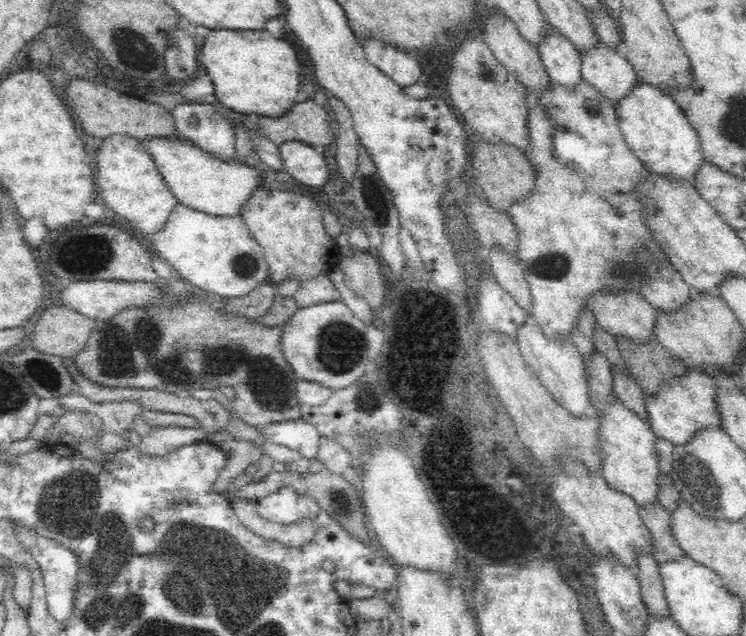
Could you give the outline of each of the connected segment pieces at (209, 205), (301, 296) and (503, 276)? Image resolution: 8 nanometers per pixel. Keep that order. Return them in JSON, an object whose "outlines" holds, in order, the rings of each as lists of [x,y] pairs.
{"outlines":[[[[142,138],[142,148],[152,156],[160,176],[166,186],[178,198],[180,204],[190,206],[194,210],[202,210],[214,216],[240,216],[242,206],[248,202],[254,190],[264,186],[264,166],[248,166],[240,160],[222,160],[216,154],[210,154],[186,140],[170,140],[170,138]]],[[[316,276],[306,280],[298,292],[294,292],[292,296],[296,300],[296,304],[300,308],[312,306],[312,304],[320,304],[320,302],[342,302],[340,292],[336,290],[336,286],[332,284],[330,278],[326,276]]],[[[486,248],[486,258],[490,264],[490,272],[496,282],[518,302],[518,306],[530,314],[532,310],[532,294],[524,276],[524,268],[518,264],[516,256],[510,256],[502,248]]]]}

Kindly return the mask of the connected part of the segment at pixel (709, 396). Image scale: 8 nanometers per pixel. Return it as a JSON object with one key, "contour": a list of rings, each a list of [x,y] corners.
{"contour":[[[690,370],[684,378],[674,378],[666,382],[654,398],[644,398],[648,408],[648,424],[656,438],[672,442],[674,446],[688,444],[702,430],[724,430],[724,422],[720,422],[722,414],[716,404],[718,380],[704,370]]]}

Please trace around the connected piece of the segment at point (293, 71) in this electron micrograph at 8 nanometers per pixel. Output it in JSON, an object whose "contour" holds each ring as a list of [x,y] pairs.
{"contour":[[[212,30],[204,40],[198,62],[208,70],[218,102],[242,114],[256,112],[272,118],[288,114],[296,106],[296,96],[304,80],[294,46],[286,40],[272,38],[266,30]]]}

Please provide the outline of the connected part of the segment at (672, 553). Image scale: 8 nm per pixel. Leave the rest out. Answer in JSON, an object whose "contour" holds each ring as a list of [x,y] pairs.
{"contour":[[[644,506],[640,508],[640,518],[648,526],[650,534],[654,536],[652,550],[654,550],[654,558],[658,564],[684,558],[686,552],[680,548],[680,544],[676,542],[672,534],[672,524],[670,524],[672,512],[670,510],[666,510],[664,506]]]}

